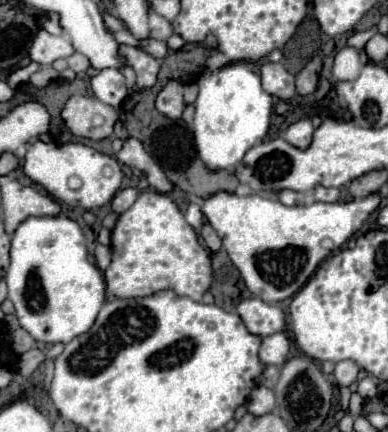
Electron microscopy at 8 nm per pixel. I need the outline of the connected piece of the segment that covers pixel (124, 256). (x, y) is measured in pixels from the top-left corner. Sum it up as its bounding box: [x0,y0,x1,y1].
[104,190,212,300]

